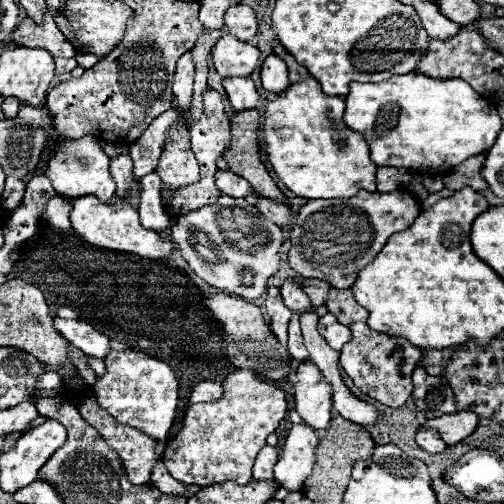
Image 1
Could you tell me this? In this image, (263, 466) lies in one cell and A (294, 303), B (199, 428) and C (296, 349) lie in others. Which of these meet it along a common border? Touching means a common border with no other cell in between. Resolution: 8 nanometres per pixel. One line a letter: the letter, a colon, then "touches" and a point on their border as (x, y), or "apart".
A: apart
B: touches (255, 460)
C: apart

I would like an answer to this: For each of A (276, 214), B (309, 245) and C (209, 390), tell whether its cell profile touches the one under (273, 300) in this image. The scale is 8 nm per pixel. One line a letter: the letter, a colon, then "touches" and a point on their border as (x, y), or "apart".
A: apart
B: apart
C: apart

